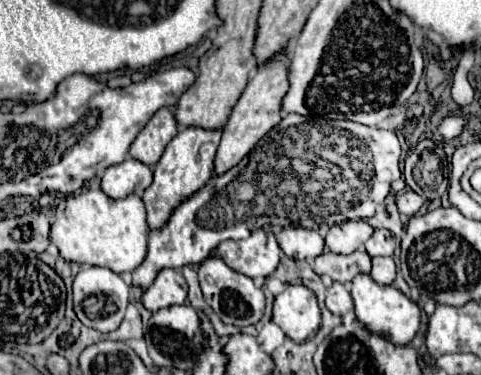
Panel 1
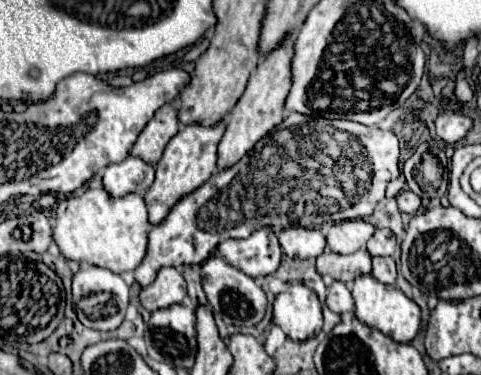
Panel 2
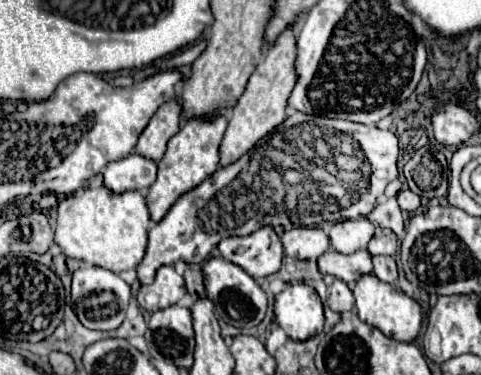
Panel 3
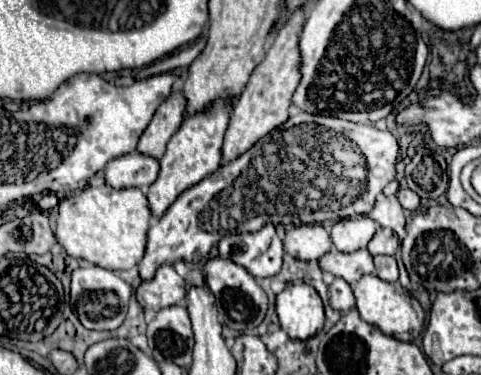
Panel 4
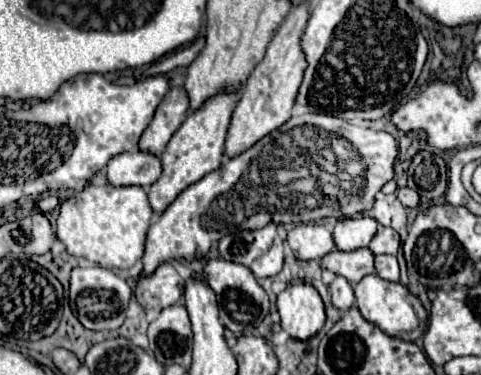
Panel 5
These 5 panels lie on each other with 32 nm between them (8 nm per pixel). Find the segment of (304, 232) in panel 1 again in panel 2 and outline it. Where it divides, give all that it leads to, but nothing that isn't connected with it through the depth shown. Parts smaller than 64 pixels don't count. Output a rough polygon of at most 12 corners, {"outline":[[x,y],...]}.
{"outline":[[288,228],[278,234],[286,256],[314,260],[326,248],[320,230]]}

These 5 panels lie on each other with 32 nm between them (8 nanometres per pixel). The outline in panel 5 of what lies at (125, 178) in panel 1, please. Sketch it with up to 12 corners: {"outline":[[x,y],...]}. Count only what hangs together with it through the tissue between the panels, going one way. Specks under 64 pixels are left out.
{"outline":[[124,152],[108,162],[112,186],[152,186],[160,158]]}

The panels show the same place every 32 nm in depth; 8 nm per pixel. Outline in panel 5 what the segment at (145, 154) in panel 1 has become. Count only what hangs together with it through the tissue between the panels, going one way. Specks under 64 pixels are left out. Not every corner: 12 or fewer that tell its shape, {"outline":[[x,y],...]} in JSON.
{"outline":[[184,88],[170,90],[140,150],[162,156],[168,140],[188,116]]}

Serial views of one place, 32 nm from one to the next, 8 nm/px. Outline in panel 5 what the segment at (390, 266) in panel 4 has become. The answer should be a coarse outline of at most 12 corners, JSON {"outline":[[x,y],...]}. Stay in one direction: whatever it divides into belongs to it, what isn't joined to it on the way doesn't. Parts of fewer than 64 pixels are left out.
{"outline":[[374,256],[376,274],[398,282],[396,256]]}

